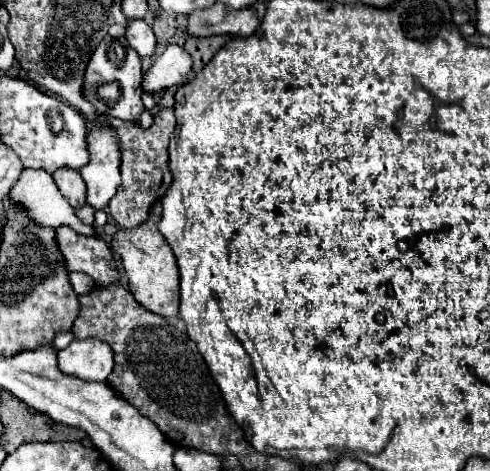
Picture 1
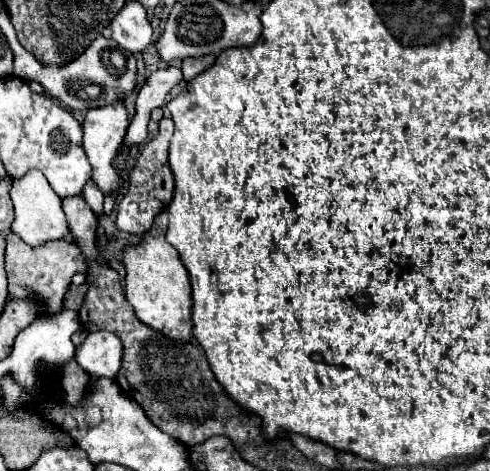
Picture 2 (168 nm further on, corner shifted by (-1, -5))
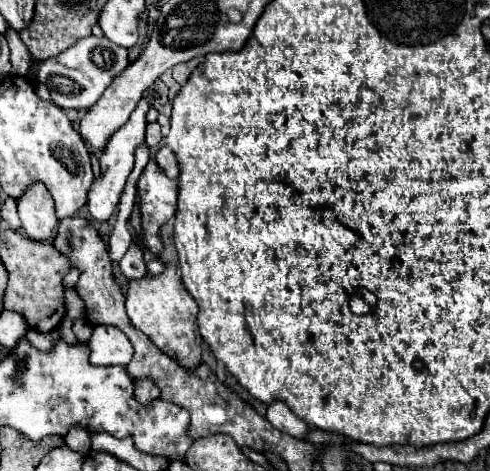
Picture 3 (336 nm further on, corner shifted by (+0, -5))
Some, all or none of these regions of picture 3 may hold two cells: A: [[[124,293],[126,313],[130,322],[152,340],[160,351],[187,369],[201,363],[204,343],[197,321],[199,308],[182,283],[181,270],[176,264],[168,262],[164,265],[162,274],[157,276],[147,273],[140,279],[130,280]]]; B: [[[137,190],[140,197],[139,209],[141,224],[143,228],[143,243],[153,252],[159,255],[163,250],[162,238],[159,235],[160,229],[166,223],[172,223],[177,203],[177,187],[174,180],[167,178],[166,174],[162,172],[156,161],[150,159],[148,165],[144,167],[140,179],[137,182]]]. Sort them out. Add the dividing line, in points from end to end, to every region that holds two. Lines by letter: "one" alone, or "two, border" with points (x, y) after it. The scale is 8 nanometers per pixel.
A: one
B: one

